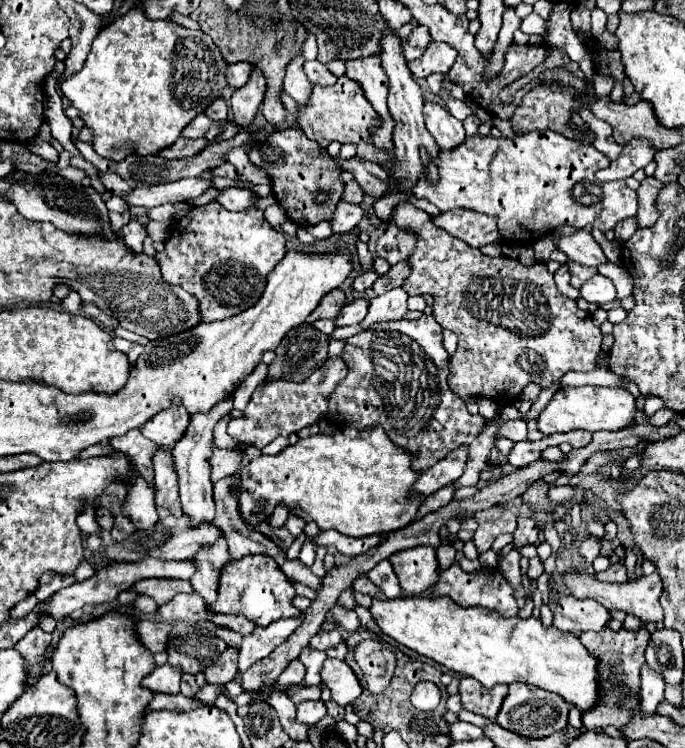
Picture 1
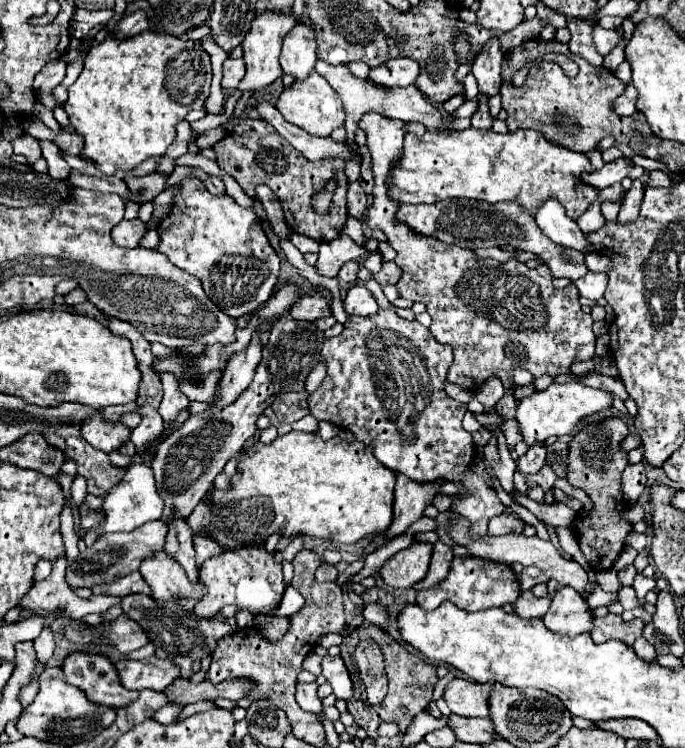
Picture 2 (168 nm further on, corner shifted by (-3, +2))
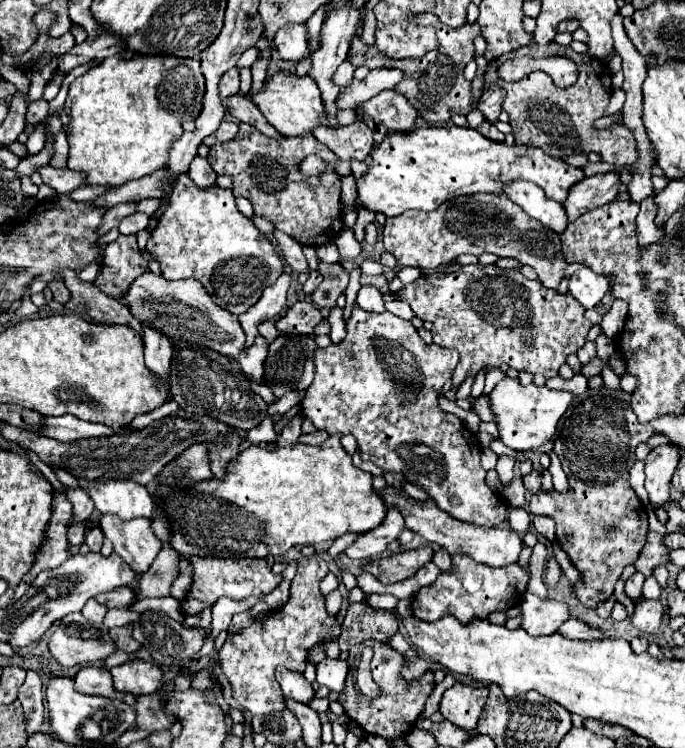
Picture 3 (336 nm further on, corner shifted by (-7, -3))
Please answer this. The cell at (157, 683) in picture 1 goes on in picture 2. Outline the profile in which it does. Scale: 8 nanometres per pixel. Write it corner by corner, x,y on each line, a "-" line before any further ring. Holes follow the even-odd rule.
156,656
144,660
128,660
122,658
116,662
116,670
120,674
122,686
128,690
166,690
174,680
180,678
180,668
168,660
160,660

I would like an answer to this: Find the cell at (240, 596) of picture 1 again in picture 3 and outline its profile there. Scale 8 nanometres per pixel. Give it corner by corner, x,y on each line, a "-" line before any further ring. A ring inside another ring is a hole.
188,557
192,565
192,585
180,603
180,611
186,615
196,615
204,607
212,607
216,599
248,599
268,595
280,581
280,575
274,575
264,559
218,559
218,557

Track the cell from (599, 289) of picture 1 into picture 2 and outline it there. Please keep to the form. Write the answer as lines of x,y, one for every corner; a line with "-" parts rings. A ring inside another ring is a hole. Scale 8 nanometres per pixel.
588,272
584,278
580,278
580,282
576,282
580,296
588,298
592,302
596,302
604,296
606,286
608,286
608,276
600,274
600,272

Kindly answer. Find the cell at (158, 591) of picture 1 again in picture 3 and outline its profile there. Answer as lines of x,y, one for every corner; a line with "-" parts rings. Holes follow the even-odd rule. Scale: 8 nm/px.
118,587
116,591
96,595
96,601
102,603
102,605
106,605
108,609
114,609
114,607
128,607
128,605
134,601
134,591
132,591
130,587

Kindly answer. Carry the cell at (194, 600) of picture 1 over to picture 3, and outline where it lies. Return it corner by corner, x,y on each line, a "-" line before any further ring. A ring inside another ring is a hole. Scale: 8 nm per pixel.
102,515
100,529
106,539
112,541
114,551
138,573
148,571
158,551
162,549
162,541
154,535
150,527
150,519
130,519
124,521
118,515

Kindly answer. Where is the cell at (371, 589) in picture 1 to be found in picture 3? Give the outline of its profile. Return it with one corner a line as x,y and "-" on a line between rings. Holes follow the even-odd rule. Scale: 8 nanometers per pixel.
354,603
342,623
342,635
338,639
340,649
350,649
366,639
388,643
398,631
398,621
390,611
376,611
366,603

